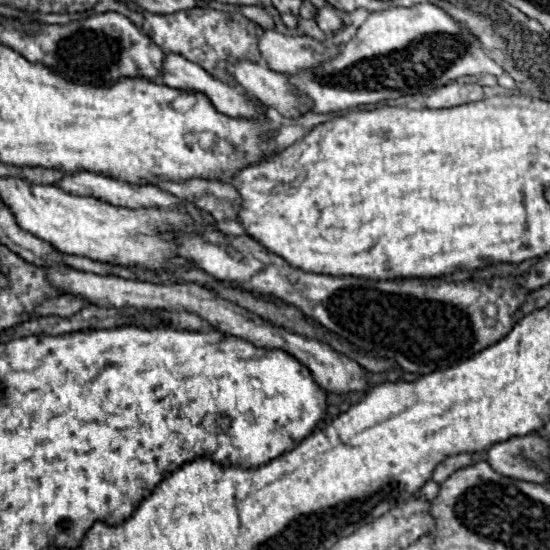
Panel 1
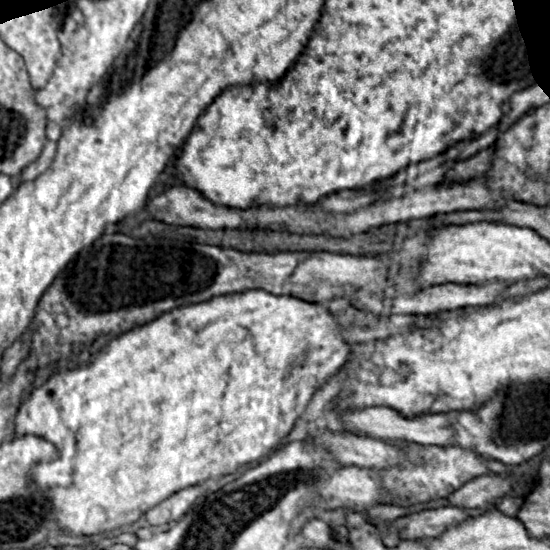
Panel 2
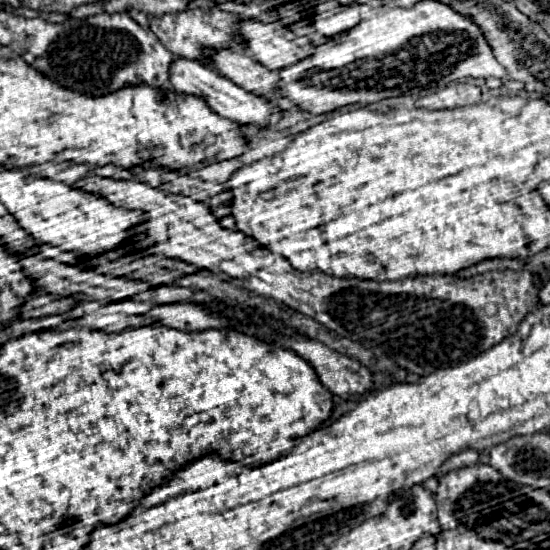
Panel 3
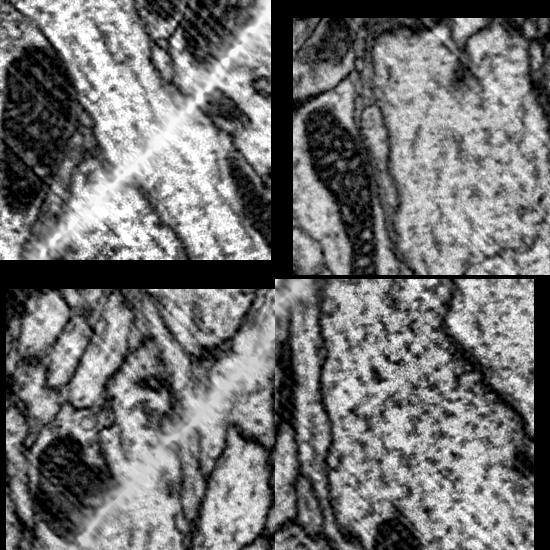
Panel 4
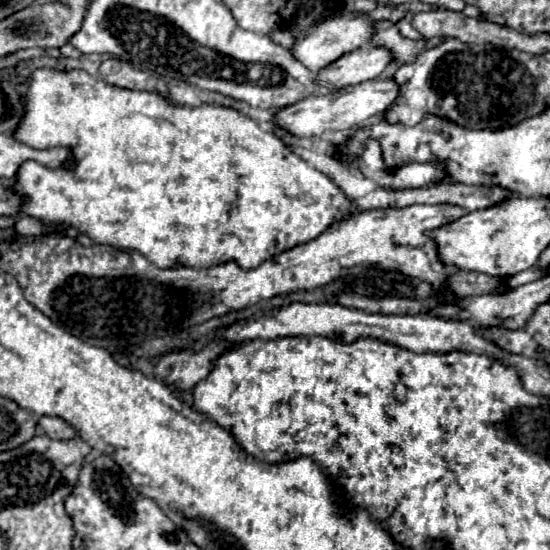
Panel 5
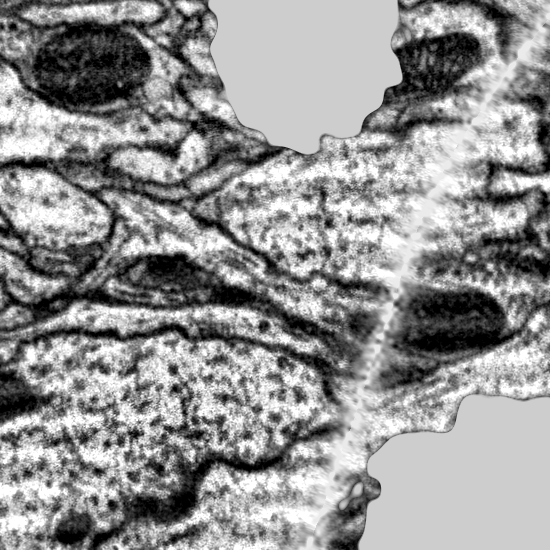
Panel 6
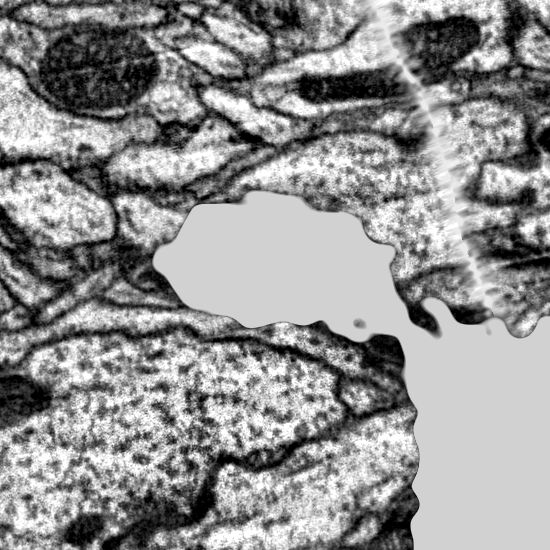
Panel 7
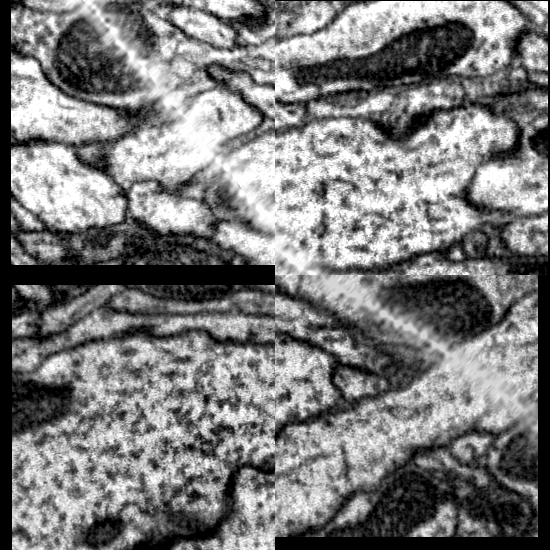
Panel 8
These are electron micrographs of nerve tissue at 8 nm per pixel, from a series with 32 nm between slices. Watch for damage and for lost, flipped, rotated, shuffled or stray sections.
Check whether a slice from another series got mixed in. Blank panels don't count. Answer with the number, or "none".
none

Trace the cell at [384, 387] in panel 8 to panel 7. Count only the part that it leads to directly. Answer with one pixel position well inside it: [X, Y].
[363, 397]

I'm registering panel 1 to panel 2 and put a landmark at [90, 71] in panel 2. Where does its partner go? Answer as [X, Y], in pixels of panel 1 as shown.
[374, 532]

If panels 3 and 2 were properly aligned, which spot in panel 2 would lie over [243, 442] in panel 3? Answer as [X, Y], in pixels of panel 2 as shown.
[245, 108]

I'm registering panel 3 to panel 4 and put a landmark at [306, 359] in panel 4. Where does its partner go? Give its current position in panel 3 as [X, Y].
[187, 313]

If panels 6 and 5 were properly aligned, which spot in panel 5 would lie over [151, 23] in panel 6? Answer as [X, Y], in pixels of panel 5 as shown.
[429, 35]

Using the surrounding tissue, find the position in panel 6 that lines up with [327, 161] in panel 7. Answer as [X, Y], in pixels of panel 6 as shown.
[319, 159]

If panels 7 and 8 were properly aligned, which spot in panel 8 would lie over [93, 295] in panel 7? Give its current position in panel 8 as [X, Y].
[107, 301]

